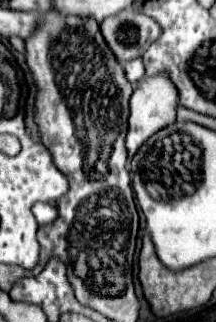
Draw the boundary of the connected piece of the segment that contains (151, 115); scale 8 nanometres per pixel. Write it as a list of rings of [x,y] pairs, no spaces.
[[[157,73],[153,77],[145,75],[143,79],[137,81],[135,91],[131,95],[131,115],[129,115],[129,133],[125,139],[127,151],[129,155],[133,155],[153,133],[157,133],[159,129],[163,129],[165,125],[175,121],[175,113],[177,113],[177,87],[169,81],[167,73]]]

